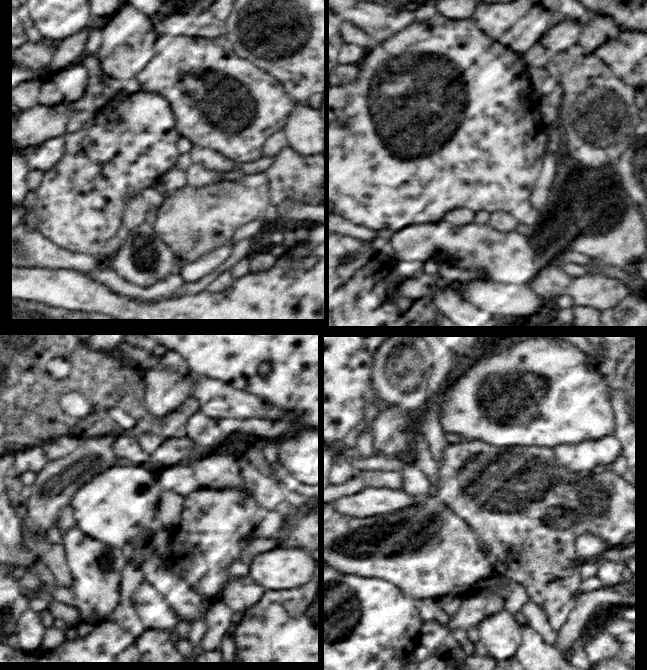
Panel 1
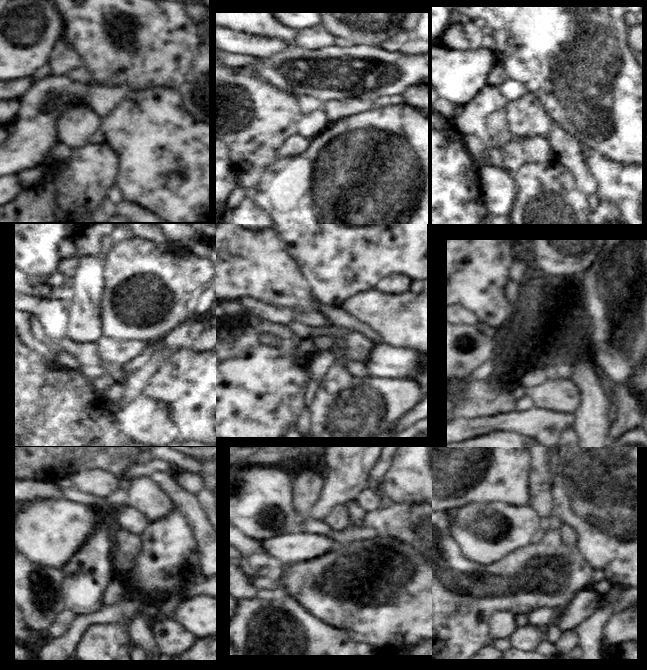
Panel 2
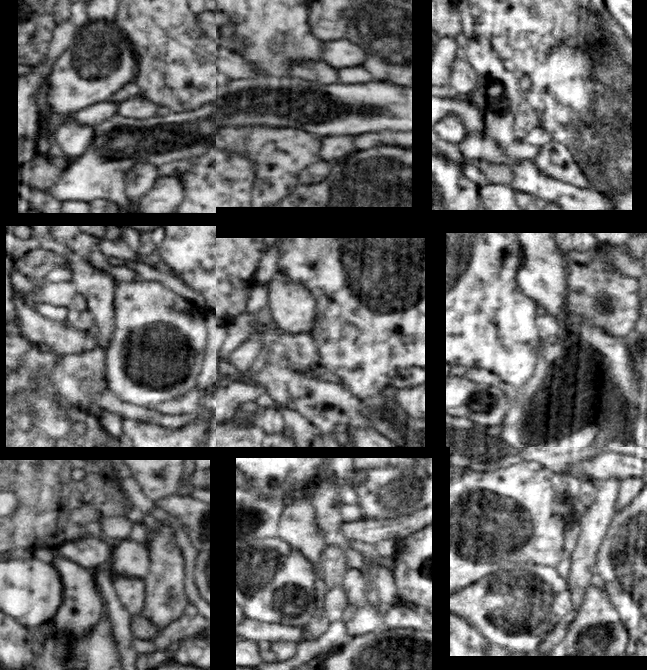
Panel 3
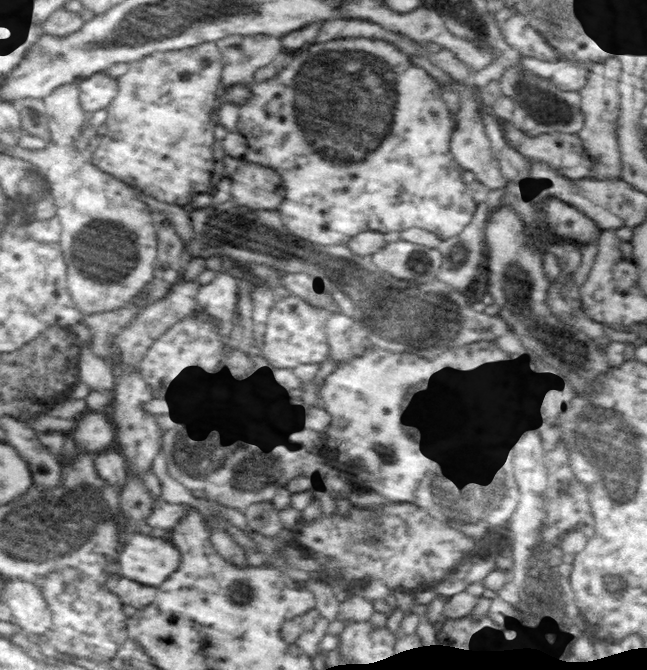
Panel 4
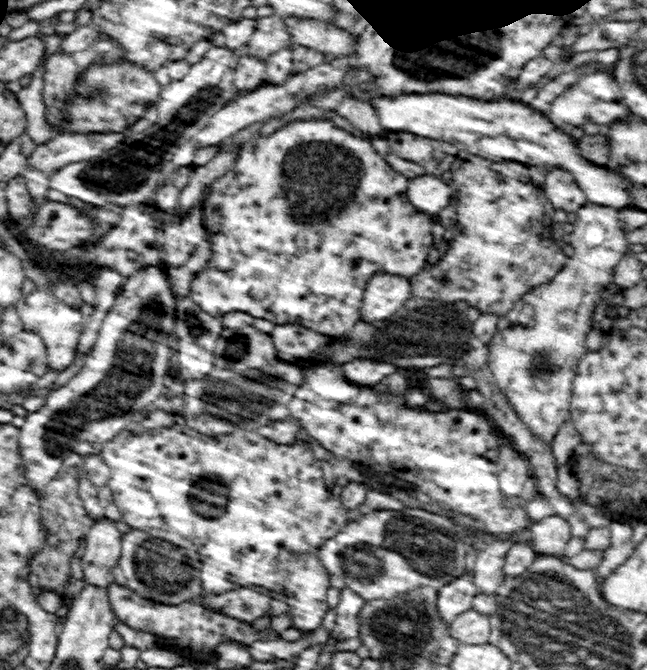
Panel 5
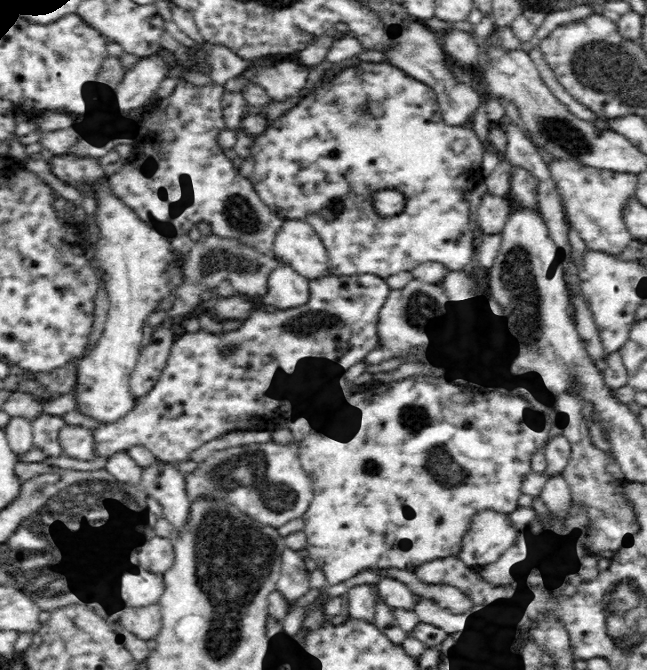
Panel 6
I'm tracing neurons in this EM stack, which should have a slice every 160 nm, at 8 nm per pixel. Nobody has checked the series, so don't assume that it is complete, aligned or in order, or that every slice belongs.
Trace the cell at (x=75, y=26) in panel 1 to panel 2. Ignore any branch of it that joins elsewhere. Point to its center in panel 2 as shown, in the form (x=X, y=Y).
(x=20, y=43)

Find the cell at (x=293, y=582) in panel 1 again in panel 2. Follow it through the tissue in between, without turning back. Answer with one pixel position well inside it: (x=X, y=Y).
(x=205, y=616)

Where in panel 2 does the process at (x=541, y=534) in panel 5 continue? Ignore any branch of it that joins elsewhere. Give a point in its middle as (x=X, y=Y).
(x=145, y=495)

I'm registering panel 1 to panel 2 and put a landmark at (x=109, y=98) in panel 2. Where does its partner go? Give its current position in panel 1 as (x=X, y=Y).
(x=160, y=34)

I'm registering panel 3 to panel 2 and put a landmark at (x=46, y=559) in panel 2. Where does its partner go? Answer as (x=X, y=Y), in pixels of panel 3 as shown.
(x=36, y=633)

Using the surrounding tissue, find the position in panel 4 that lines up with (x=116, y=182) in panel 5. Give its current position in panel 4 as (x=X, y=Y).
(x=547, y=107)

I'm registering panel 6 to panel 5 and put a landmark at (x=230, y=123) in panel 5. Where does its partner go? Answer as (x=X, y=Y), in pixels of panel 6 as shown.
(x=463, y=85)

